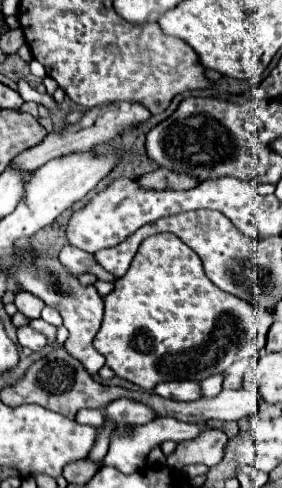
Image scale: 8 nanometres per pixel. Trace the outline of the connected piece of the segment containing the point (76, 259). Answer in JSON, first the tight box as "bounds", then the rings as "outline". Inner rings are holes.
{"bounds":[58,244,116,282],"outline":[[[70,244],[64,246],[58,258],[60,258],[62,266],[66,266],[68,272],[70,272],[74,278],[78,278],[78,276],[84,274],[84,272],[90,272],[90,274],[94,274],[98,280],[106,280],[106,282],[114,282],[114,280],[116,280],[112,274],[104,272],[104,268],[100,268],[100,266],[96,264],[96,260],[94,260],[92,254],[84,252],[84,250],[76,248],[76,246],[70,246]]]}

